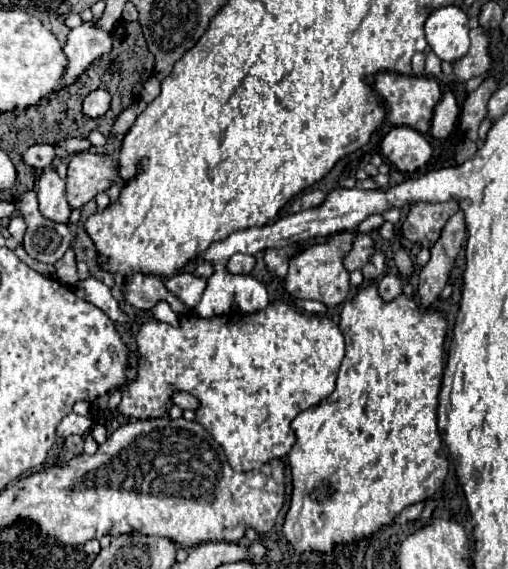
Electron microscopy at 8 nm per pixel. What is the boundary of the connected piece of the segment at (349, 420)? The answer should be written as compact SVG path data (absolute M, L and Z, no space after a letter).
M373 282L367 288L361 288L353 300L345 302L339 328L345 336L345 358L339 368L339 378L337 378L337 386L335 386L333 394L327 396L325 400L321 400L317 406L301 412L291 422L291 428L297 436L295 446L289 452L293 494L291 494L289 512L285 516L285 526L281 528L281 532L293 544L293 548L297 552L307 552L307 550L329 552L329 550L333 550L335 544L345 544L355 538L363 538L363 536L377 532L381 526L391 524L393 518L403 508L429 500L443 486L447 472L449 472L449 458L447 458L443 440L437 430L438 394L441 389L441 376L443 376L443 342L445 342L445 334L447 334L447 320L443 318L443 314L441 312L421 312L419 306L415 304L415 300L407 298L405 294L397 296L393 302L385 302L379 296L377 284Z

